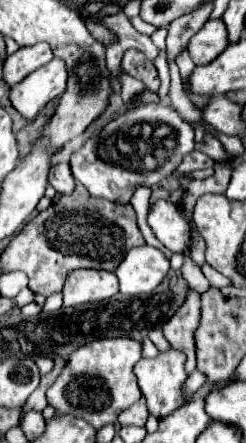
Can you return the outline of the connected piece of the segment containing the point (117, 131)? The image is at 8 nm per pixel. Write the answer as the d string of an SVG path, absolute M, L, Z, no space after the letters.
M147 104L147 106L129 108L125 114L111 120L97 138L87 140L79 150L71 154L69 164L71 164L71 172L75 180L81 182L91 196L105 198L117 204L127 204L139 186L155 186L159 180L169 176L181 164L183 156L193 150L193 144L195 140L193 140L191 124L181 120L179 114L171 106Z

